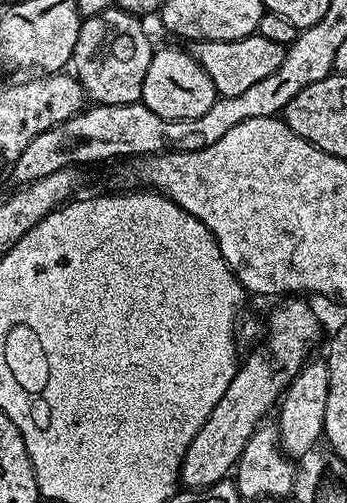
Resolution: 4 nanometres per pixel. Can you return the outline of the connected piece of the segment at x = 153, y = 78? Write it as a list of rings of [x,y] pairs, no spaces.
[[[155,48],[152,55],[152,63],[148,63],[148,75],[144,75],[144,87],[142,88],[142,104],[148,107],[148,111],[156,111],[164,119],[196,119],[212,107],[216,100],[214,84],[208,79],[208,71],[196,63],[196,59],[185,48],[183,49],[161,49]]]

